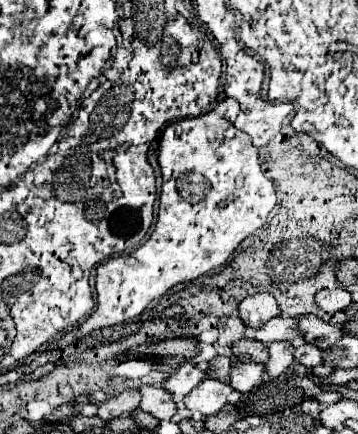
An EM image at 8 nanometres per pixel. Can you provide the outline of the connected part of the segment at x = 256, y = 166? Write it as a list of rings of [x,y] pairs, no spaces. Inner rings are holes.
[[[223,99],[211,111],[193,119],[173,122],[163,131],[159,141],[159,165],[163,173],[163,187],[161,187],[161,205],[155,231],[131,255],[113,257],[97,267],[97,277],[95,277],[97,309],[95,313],[89,315],[89,319],[81,327],[57,340],[60,350],[95,329],[121,325],[129,319],[139,317],[153,299],[165,295],[171,287],[199,279],[211,269],[225,265],[235,253],[235,249],[241,245],[241,241],[265,225],[269,211],[275,207],[275,187],[267,179],[265,159],[261,159],[261,149],[265,147],[253,147],[250,136],[243,131],[238,131],[232,139],[223,137],[225,129],[229,129],[235,123],[237,113],[239,113],[239,103],[235,99]]]

